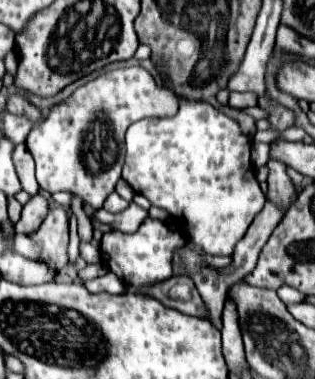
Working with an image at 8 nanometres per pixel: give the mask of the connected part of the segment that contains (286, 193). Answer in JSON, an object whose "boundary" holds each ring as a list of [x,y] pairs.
{"boundary":[[[268,159],[266,167],[270,169],[268,175],[268,197],[272,201],[286,201],[286,207],[294,201],[296,193],[294,193],[294,185],[290,181],[290,177],[286,175],[286,165],[280,159]]]}

